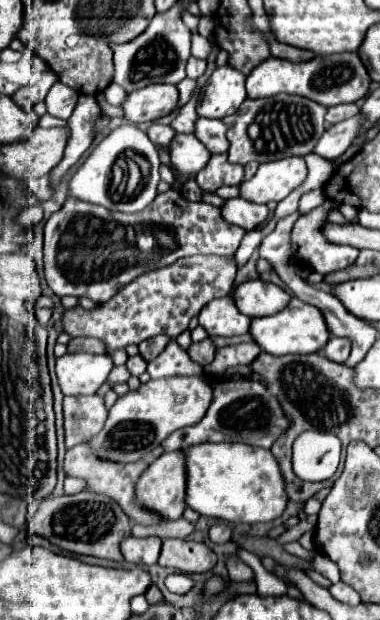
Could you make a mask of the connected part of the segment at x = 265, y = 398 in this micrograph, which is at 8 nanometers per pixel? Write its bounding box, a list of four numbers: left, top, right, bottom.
[162,380,288,452]

